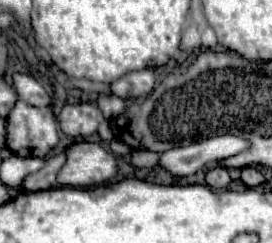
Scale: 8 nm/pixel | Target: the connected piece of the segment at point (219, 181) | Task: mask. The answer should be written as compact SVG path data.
M214 167L206 173L206 183L212 187L212 189L226 189L230 185L230 175L224 167Z

